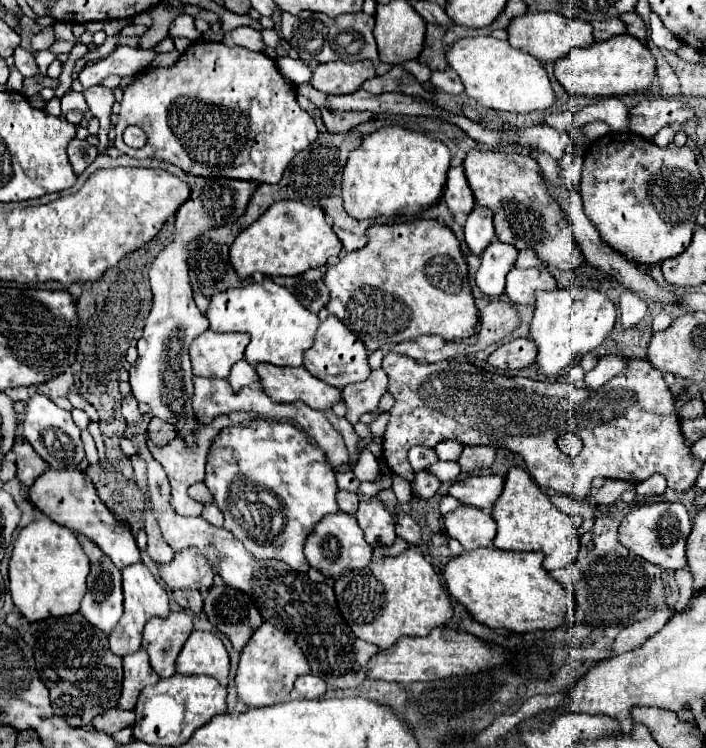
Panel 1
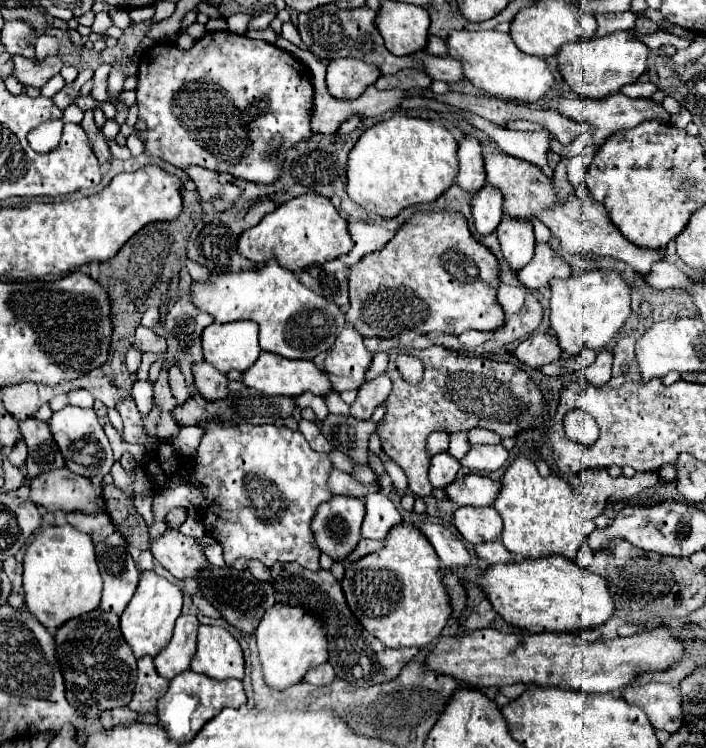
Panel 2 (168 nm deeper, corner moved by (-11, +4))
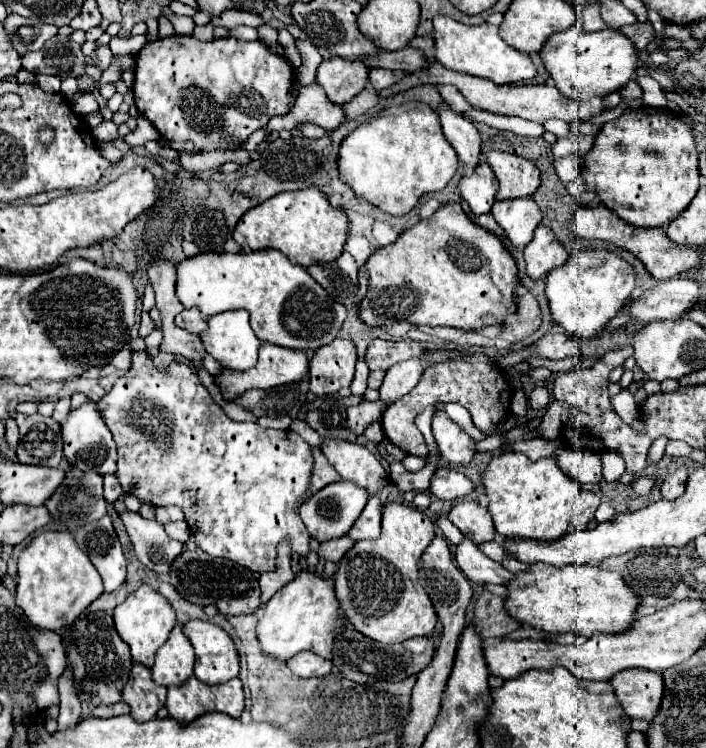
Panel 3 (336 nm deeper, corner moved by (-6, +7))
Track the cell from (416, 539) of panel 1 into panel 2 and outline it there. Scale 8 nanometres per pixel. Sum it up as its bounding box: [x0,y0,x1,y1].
[419,523,471,567]

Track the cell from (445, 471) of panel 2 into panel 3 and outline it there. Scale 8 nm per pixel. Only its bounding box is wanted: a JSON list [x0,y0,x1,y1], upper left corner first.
[432,410,474,464]

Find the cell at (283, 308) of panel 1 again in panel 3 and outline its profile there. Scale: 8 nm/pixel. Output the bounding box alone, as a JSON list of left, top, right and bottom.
[176,248,346,350]

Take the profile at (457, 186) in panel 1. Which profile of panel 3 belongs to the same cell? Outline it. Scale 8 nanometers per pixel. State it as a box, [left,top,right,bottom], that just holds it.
[438,102,480,172]

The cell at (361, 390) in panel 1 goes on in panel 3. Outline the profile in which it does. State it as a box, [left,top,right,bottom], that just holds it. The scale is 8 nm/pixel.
[348,400,386,436]

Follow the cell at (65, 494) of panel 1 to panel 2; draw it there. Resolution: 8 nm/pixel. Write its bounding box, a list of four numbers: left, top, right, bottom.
[31,467,105,513]

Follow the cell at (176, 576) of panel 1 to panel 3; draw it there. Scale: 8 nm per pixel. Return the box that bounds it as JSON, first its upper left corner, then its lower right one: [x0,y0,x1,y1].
[120,512,184,574]

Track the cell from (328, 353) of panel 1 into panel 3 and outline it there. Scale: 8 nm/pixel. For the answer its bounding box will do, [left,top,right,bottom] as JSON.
[310,338,356,396]

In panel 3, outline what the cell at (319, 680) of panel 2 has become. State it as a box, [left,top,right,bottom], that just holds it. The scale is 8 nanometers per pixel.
[286,652,332,678]

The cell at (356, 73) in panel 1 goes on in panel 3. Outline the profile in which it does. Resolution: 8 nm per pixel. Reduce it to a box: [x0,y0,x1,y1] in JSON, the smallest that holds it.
[316,58,368,106]

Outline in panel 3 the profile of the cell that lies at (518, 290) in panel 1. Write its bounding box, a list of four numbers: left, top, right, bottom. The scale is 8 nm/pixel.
[524,226,568,280]

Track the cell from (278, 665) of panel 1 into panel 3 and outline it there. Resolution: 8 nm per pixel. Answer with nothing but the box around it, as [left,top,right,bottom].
[256,572,346,662]

